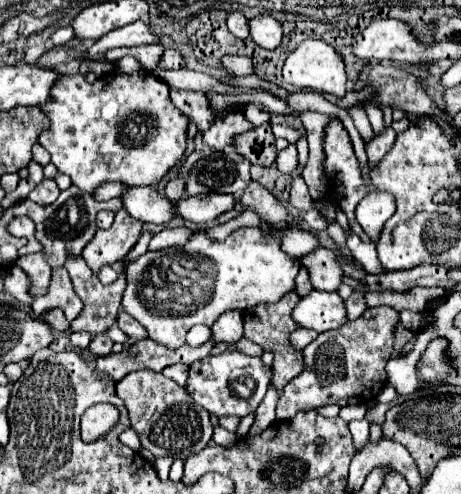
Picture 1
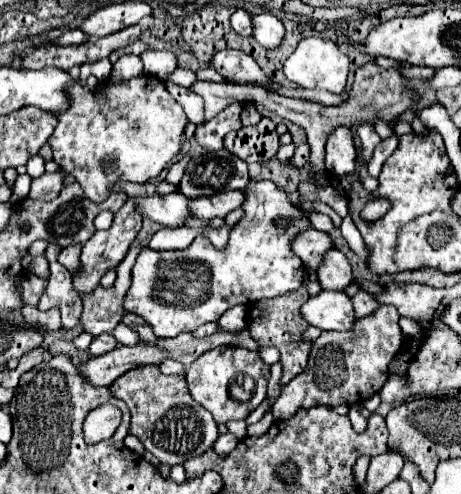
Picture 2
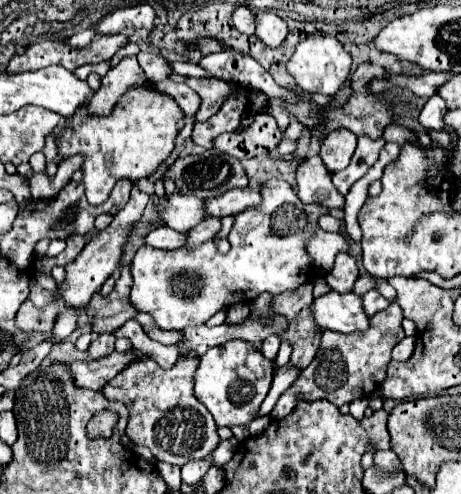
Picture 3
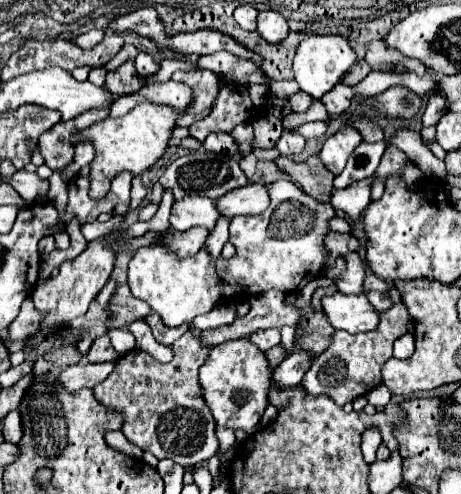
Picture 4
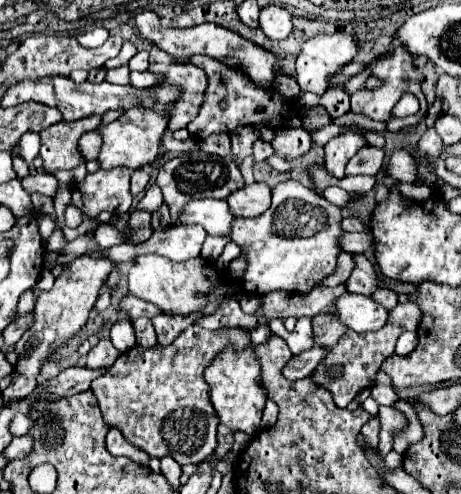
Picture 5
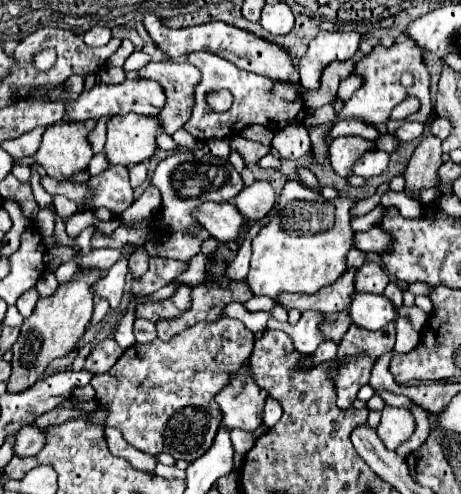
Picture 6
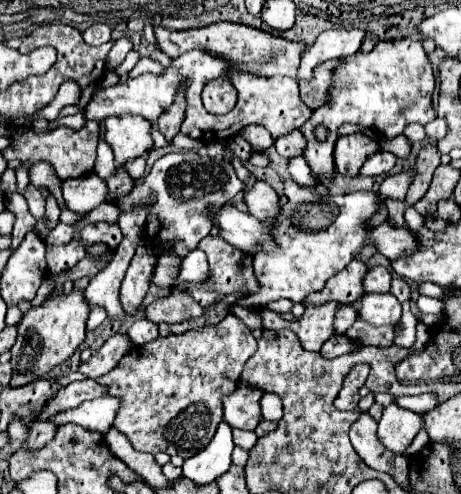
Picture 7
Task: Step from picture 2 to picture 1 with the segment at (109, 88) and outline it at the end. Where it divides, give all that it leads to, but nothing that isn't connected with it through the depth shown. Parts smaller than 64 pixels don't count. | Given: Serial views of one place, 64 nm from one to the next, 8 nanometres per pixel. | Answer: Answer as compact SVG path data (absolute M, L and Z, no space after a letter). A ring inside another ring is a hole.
M112 70L94 84L88 84L80 72L74 76L62 74L62 78L52 86L52 100L40 104L40 110L48 114L50 120L50 126L40 136L40 144L50 152L50 162L58 172L68 174L72 184L84 192L92 192L102 182L154 186L182 160L186 152L188 116L170 102L168 84L156 80L156 76L146 70L136 74Z

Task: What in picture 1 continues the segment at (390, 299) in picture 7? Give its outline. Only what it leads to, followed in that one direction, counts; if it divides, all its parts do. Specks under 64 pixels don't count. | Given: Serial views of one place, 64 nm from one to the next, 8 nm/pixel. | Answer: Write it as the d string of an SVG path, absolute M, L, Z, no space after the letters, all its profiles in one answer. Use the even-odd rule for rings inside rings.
M308 292L292 310L292 320L300 328L326 332L336 330L346 322L344 300L336 292Z

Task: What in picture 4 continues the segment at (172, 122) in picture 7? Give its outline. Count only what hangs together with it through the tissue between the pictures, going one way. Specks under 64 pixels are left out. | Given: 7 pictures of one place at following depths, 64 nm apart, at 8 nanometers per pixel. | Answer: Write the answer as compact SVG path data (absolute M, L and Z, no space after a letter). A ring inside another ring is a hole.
M196 68L192 72L174 72L172 80L184 82L194 90L194 102L190 104L186 114L180 116L178 126L190 126L200 116L204 118L216 100L216 92L220 90L220 78L208 70Z

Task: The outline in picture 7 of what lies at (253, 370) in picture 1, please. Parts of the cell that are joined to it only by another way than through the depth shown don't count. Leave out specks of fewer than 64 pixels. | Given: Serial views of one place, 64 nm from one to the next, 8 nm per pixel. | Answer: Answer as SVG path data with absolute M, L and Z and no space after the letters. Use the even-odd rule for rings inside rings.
M238 380L236 390L222 398L224 422L230 424L232 428L254 430L262 420L262 412L260 412L262 394L264 392L260 388L244 384L244 380Z

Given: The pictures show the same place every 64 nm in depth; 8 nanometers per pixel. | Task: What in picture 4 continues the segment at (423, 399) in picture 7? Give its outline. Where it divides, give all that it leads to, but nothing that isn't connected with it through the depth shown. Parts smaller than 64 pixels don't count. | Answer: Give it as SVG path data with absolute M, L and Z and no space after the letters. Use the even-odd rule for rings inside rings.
M380 384L380 386L376 386L372 392L368 392L366 394L366 398L368 398L368 402L372 404L372 406L386 406L388 402L390 402L390 390L384 386L384 384Z

